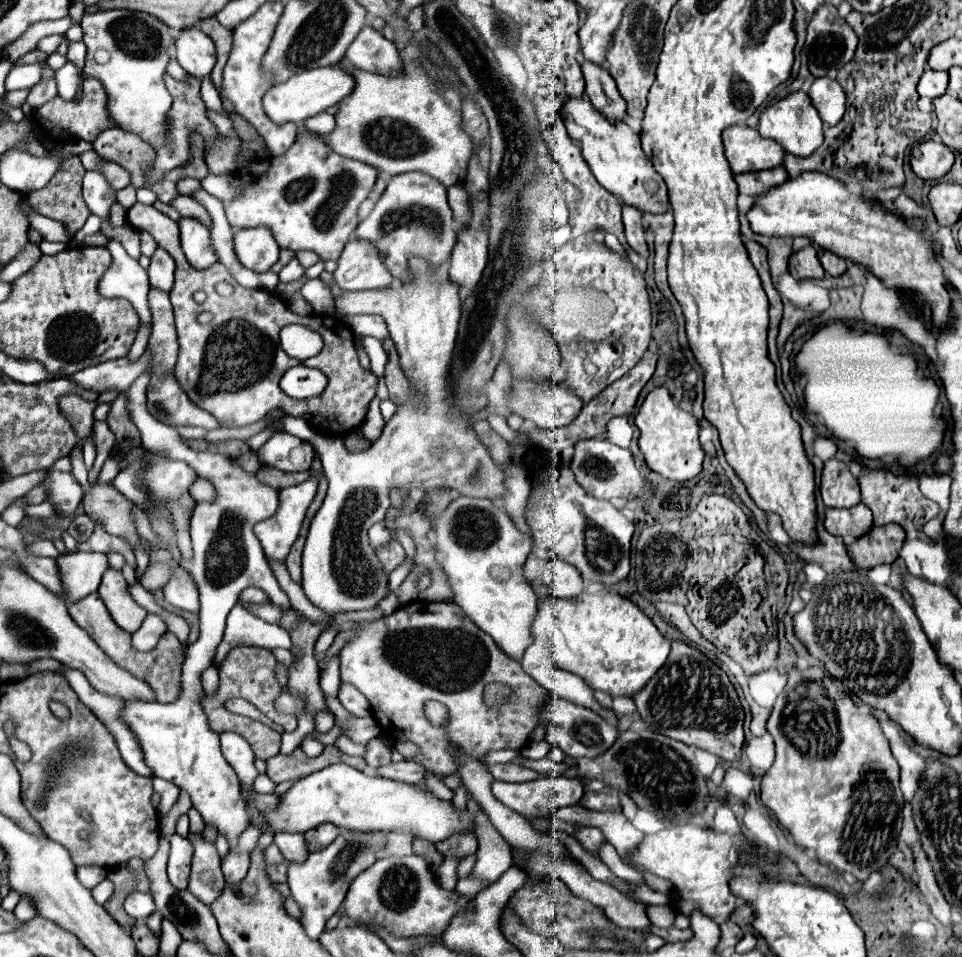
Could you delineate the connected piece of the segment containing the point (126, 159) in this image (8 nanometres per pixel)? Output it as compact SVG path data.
M120 127L106 129L96 137L94 151L106 161L122 165L132 175L132 185L136 189L146 185L142 171L150 163L150 145L144 145L138 135L122 131Z

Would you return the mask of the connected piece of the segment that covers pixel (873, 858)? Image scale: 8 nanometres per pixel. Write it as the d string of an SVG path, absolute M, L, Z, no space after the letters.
M794 667L788 673L784 693L774 703L768 731L776 743L776 761L762 777L762 803L792 833L798 847L816 851L822 865L832 865L840 875L848 873L856 881L866 881L874 871L880 871L898 845L904 797L898 785L900 767L876 717L856 713L856 705L844 687L826 675L824 669L810 667L798 671Z

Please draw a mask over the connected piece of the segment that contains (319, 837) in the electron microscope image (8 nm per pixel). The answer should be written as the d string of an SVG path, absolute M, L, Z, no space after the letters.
M320 823L318 827L304 831L304 839L306 839L308 851L320 851L320 849L324 849L338 835L340 835L340 829L336 825L332 825L332 823Z

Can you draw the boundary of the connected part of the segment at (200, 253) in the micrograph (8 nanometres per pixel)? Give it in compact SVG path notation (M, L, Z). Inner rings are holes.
M182 217L178 225L180 225L182 251L188 263L196 269L208 269L210 265L214 265L218 257L210 241L210 227L192 217Z

